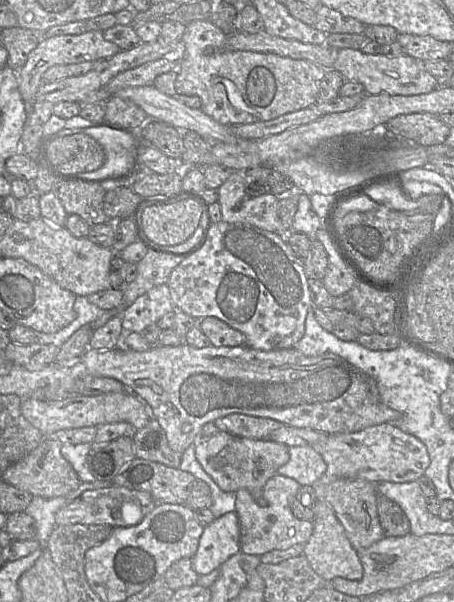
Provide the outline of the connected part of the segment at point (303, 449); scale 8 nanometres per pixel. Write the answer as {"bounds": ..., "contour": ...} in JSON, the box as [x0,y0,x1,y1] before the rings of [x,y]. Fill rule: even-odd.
{"bounds":[277,446,326,485],"contour":[[[312,446],[289,447],[289,461],[277,473],[296,480],[300,485],[313,485],[326,471],[323,457]]]}

